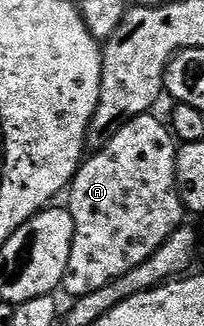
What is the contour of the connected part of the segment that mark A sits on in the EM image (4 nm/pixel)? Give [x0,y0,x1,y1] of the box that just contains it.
[60,113,183,299]

